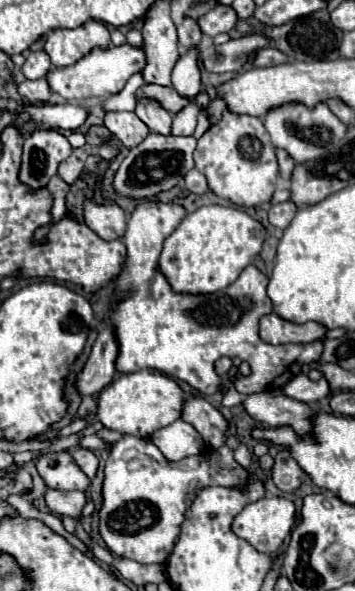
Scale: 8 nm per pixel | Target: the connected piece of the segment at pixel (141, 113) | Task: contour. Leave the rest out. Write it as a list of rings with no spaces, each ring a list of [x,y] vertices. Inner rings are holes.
[[[147,97],[139,99],[135,113],[137,117],[141,117],[141,121],[145,121],[145,125],[149,125],[151,133],[171,133],[173,115],[165,107],[161,107],[159,101]]]

